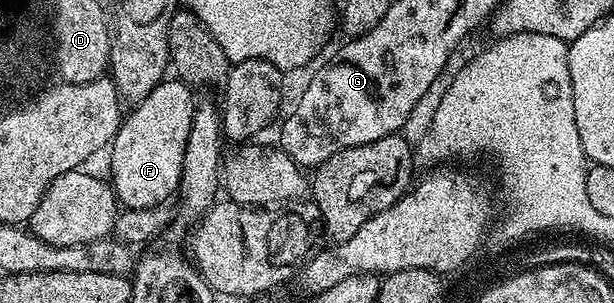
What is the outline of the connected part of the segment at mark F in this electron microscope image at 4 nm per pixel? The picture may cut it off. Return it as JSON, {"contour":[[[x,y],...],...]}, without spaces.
{"contour":[[[178,80],[160,82],[135,110],[124,117],[119,131],[109,143],[111,150],[111,175],[109,181],[115,197],[126,209],[149,209],[162,206],[170,194],[179,189],[183,177],[185,148],[189,128],[195,115],[196,95],[192,87]]]}

